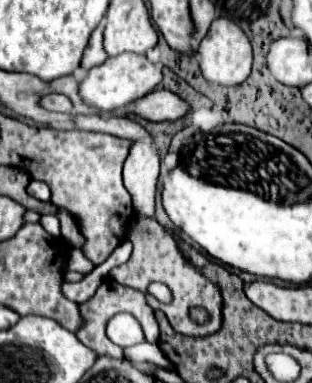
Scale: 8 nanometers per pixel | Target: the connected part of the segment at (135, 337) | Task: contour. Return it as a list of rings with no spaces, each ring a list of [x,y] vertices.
[[[122,312],[122,314],[116,314],[114,318],[110,318],[110,322],[106,326],[106,336],[112,342],[116,342],[120,348],[128,348],[128,346],[146,342],[140,324],[128,312]]]

